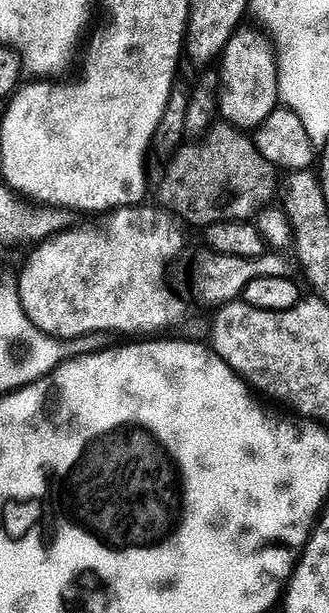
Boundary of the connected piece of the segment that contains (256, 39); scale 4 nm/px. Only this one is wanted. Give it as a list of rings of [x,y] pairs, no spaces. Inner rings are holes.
[[[242,29],[233,35],[232,40],[225,45],[224,54],[218,63],[219,118],[245,133],[255,132],[262,125],[262,121],[266,121],[266,117],[270,117],[270,113],[276,110],[280,98],[280,79],[276,70],[275,54],[267,40],[260,37],[261,32],[256,31]]]

